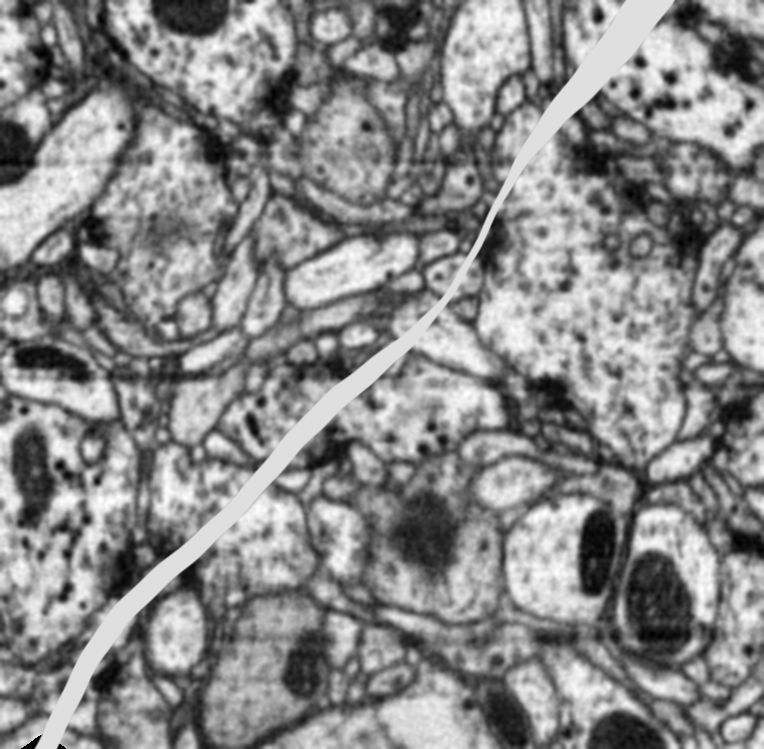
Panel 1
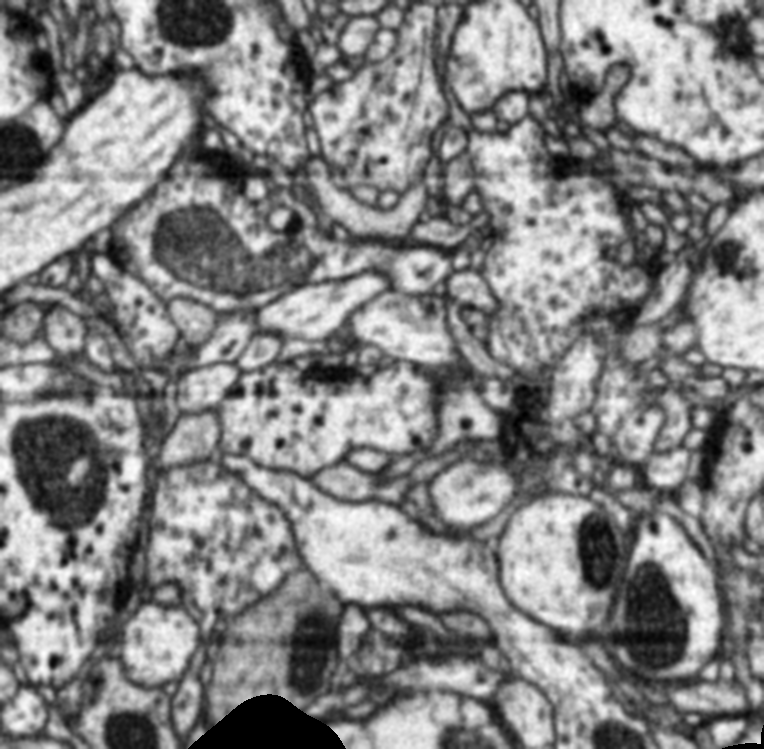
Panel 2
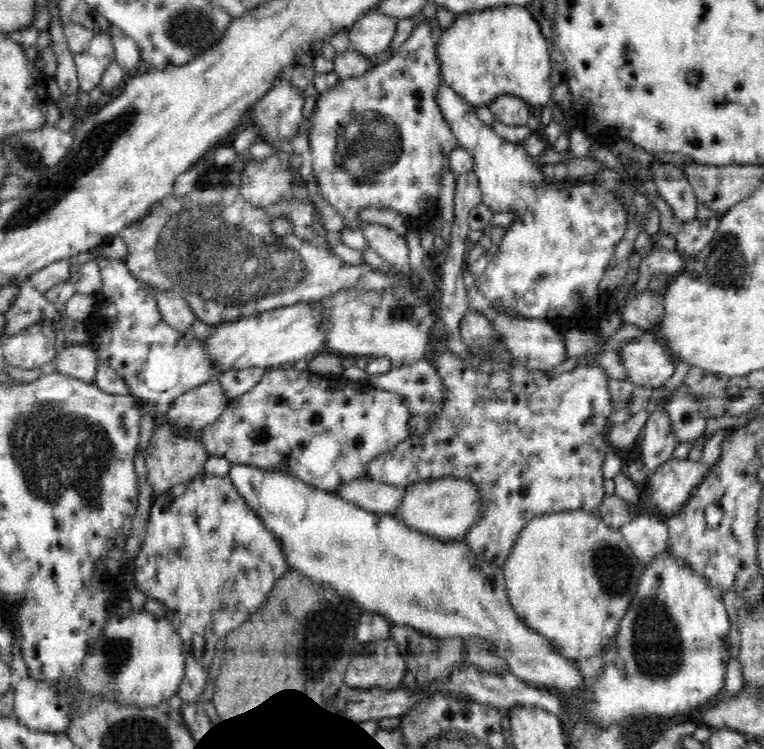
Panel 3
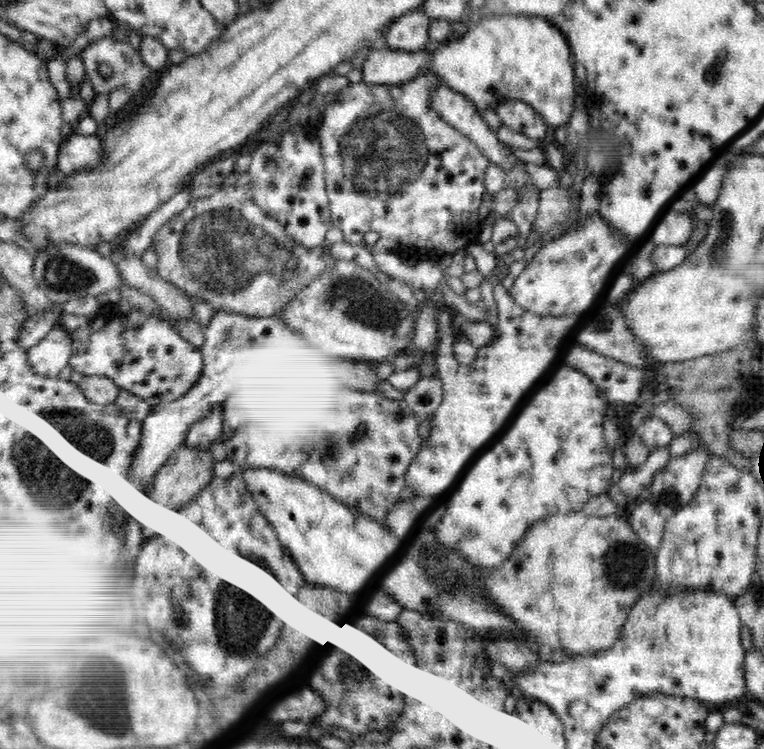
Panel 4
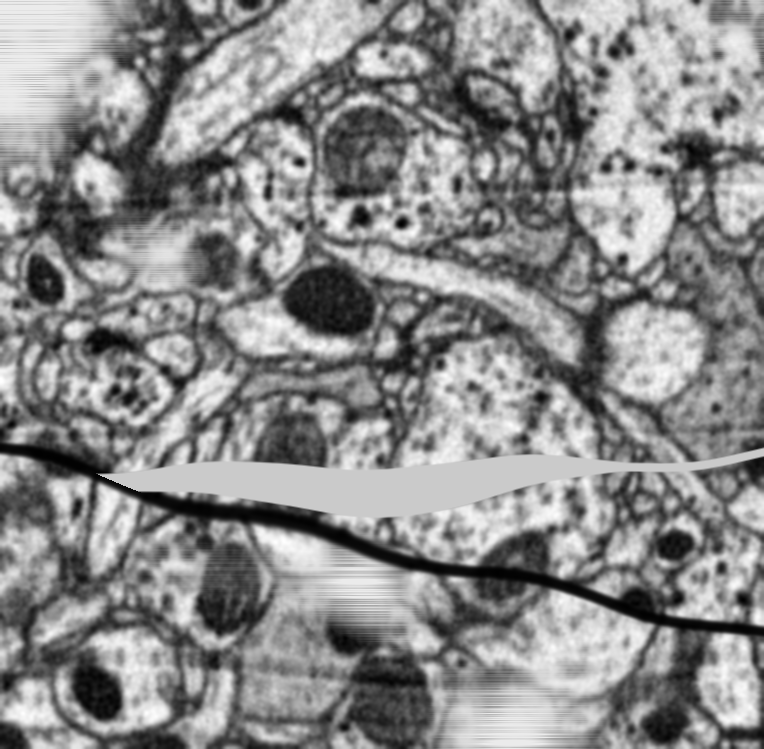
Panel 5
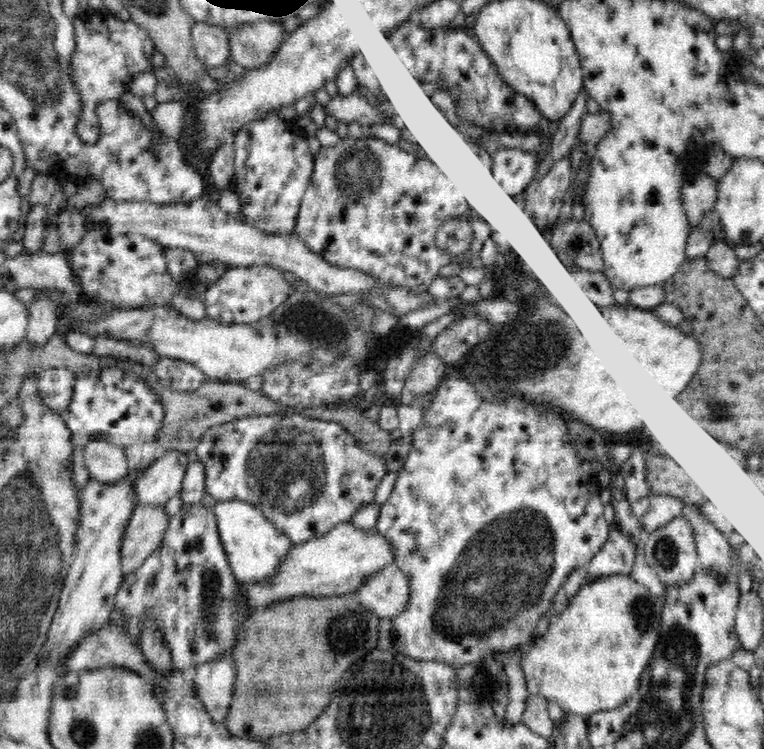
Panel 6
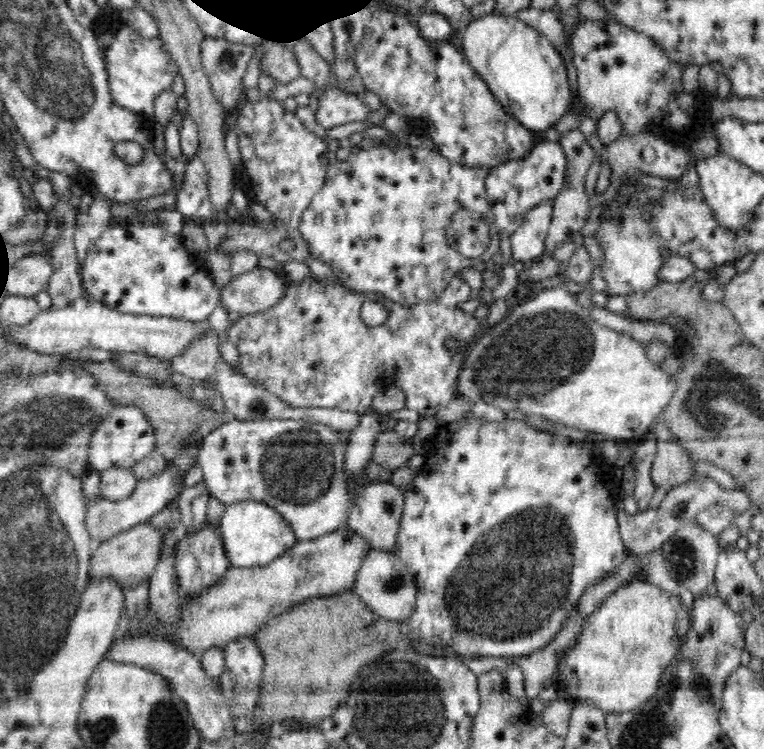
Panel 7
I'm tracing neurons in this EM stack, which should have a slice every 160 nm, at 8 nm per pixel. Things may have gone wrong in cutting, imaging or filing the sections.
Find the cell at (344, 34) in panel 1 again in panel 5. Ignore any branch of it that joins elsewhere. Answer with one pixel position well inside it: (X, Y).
(409, 19)

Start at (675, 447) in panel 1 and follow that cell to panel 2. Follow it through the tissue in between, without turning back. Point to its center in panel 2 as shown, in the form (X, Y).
(666, 472)

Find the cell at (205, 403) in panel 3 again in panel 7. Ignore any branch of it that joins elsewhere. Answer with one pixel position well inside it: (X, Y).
(104, 519)

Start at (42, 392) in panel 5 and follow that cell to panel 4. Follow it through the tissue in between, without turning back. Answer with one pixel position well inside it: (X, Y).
(54, 353)

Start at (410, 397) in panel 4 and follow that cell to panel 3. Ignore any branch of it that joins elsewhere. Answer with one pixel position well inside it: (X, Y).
(420, 384)

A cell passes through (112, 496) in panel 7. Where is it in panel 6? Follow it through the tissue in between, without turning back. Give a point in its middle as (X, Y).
(106, 463)

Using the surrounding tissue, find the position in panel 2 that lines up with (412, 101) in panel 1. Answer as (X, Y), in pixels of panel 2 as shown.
(418, 106)

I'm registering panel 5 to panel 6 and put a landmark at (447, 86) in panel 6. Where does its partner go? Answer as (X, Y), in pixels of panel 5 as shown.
(431, 83)

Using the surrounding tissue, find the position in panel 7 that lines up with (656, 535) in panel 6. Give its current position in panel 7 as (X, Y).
(671, 523)

